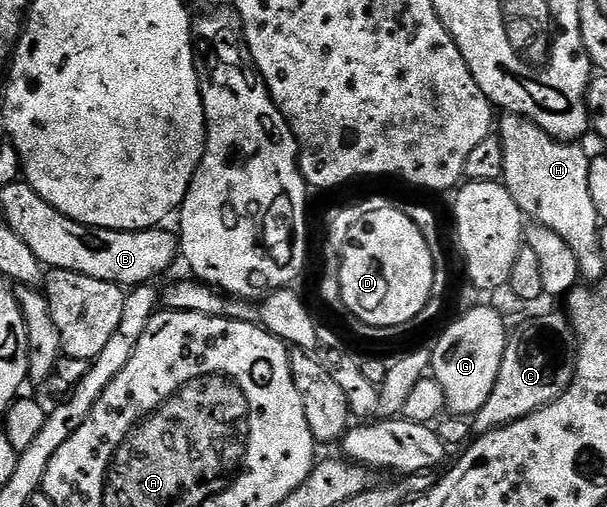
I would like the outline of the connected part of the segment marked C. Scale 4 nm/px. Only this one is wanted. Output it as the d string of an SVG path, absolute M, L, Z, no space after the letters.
M545 312L508 337L506 352L487 402L472 417L472 431L480 434L502 428L560 398L577 374L577 335L568 315Z

